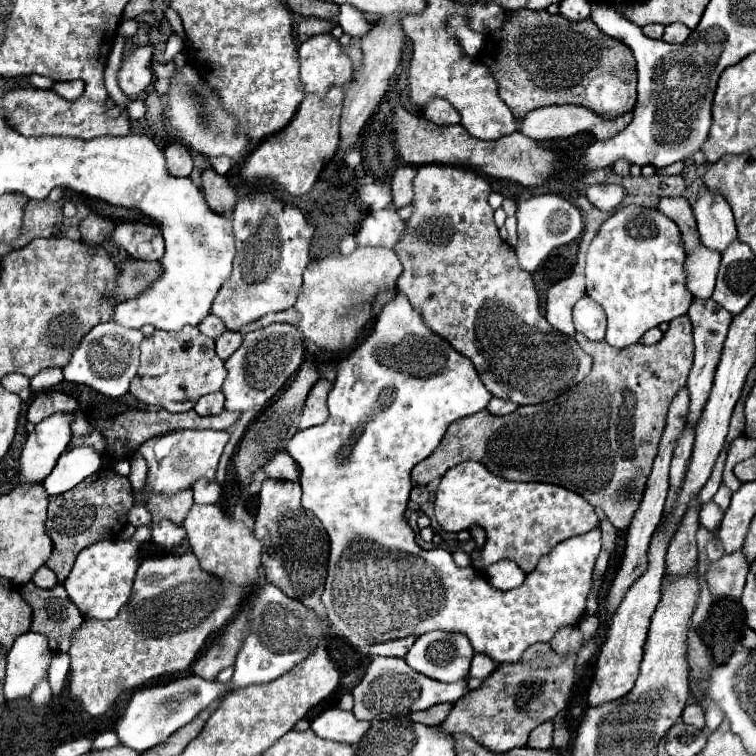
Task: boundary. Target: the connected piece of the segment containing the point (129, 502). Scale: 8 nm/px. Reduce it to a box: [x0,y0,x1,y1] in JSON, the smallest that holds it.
[46,469,134,583]

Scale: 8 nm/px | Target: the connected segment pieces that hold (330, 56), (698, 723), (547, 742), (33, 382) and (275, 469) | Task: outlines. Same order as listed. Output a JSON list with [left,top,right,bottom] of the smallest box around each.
[[298,35,352,93],[682,703,704,729],[528,721,554,749],[30,367,64,391],[262,451,298,481]]

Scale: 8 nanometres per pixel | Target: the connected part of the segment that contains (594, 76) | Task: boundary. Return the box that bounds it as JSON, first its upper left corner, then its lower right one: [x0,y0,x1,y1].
[478,11,637,119]

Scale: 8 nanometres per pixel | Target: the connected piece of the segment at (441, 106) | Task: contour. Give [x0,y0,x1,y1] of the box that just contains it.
[424,99,460,126]

